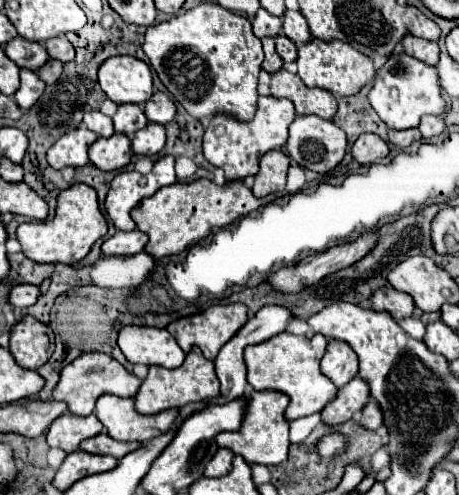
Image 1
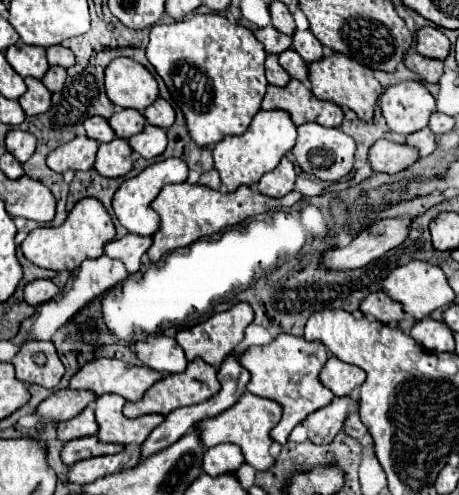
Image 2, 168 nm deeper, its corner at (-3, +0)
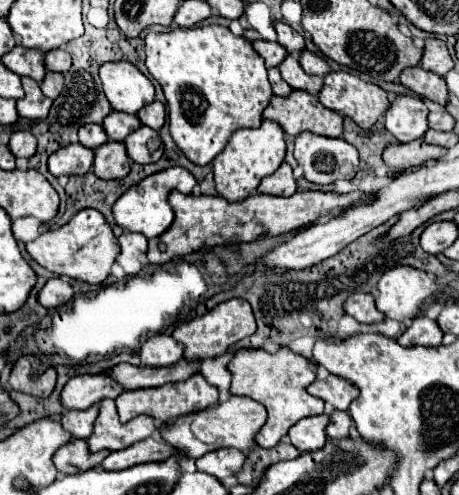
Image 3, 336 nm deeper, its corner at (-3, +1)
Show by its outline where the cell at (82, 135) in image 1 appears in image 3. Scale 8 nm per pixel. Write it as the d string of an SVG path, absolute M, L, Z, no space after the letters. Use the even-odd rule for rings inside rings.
M80 144L64 146L56 150L52 158L48 158L48 170L54 176L86 174L92 164L94 164L94 150L88 150L86 146Z

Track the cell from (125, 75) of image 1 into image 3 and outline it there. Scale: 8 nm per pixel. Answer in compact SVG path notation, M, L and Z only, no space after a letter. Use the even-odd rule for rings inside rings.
M106 62L100 66L104 94L114 110L136 114L154 102L154 84L130 62Z

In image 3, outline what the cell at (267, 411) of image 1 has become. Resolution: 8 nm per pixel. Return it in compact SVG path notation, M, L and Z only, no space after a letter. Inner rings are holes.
M232 396L230 400L218 404L216 408L206 408L202 412L192 412L188 416L180 416L172 426L162 430L162 438L174 448L186 450L190 458L200 458L216 448L236 448L244 454L256 446L256 434L264 426L268 412L262 404L246 396Z

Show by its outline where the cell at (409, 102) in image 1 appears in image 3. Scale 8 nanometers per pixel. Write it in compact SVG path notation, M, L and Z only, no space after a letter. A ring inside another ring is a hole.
M398 94L386 112L386 130L400 142L422 138L428 130L428 108L422 98Z

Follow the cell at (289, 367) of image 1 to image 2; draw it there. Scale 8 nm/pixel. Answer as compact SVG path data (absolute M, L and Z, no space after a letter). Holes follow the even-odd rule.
M278 335L272 343L262 347L250 347L244 355L238 357L238 363L250 373L250 383L246 385L246 389L258 397L266 397L282 405L282 419L270 431L272 441L284 445L290 431L298 423L302 423L310 413L326 407L334 399L334 395L326 391L318 381L318 373L322 371L326 361L328 361L328 351L326 347L322 347L322 343L308 343L294 335ZM294 373L302 375L300 385L292 385L288 381L288 377Z

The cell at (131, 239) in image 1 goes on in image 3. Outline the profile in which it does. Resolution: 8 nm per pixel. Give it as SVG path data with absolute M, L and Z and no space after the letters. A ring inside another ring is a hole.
M126 232L118 238L120 242L120 254L116 258L116 262L124 268L124 272L128 276L134 276L140 272L142 264L144 264L144 256L146 256L146 248L148 248L148 238L144 234L134 234L134 232Z

